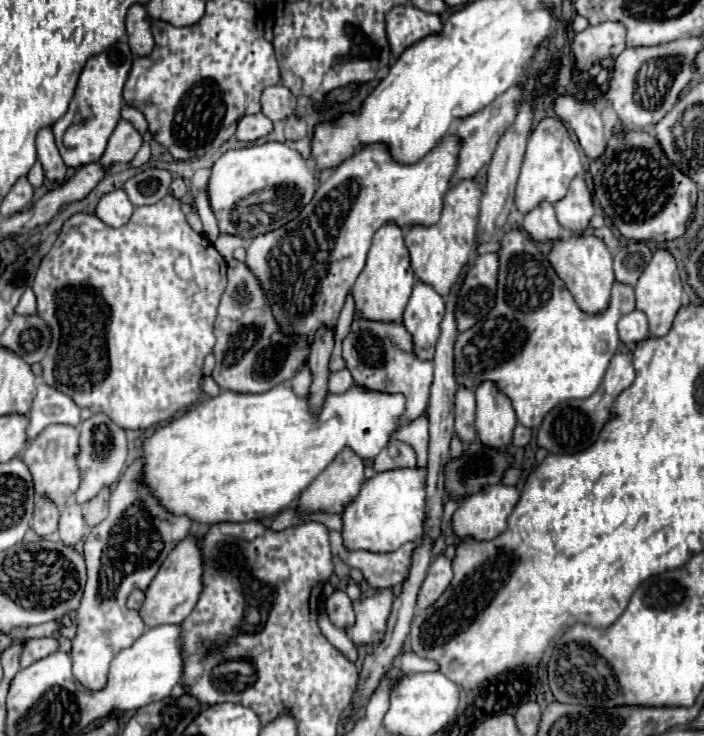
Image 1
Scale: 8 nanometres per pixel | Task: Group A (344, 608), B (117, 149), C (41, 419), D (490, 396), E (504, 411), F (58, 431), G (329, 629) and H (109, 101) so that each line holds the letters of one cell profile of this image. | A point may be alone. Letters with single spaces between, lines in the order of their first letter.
A
B
C
D E
F
G
H

